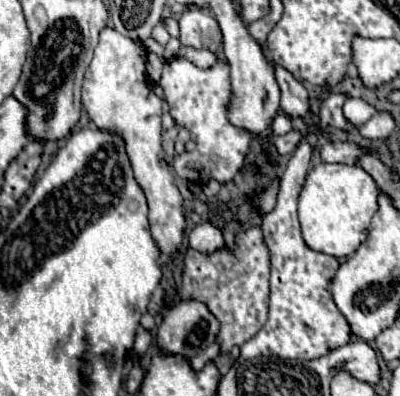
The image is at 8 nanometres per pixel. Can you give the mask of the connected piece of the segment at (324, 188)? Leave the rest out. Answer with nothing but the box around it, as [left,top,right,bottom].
[298,162,380,258]

